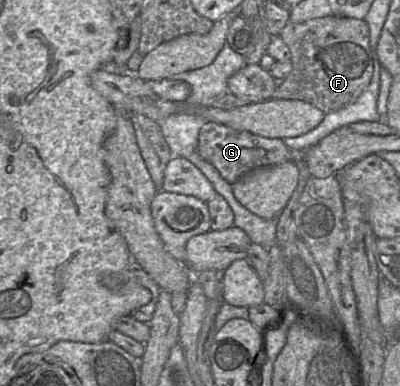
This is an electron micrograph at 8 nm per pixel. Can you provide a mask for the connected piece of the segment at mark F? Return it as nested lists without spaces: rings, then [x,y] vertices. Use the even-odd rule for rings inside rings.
[[[326,16],[301,23],[288,21],[279,36],[289,48],[292,70],[284,80],[278,81],[271,99],[301,100],[314,105],[326,114],[353,103],[368,86],[374,62],[370,50],[369,28],[364,20]]]

